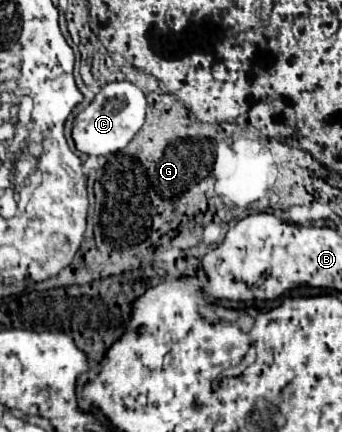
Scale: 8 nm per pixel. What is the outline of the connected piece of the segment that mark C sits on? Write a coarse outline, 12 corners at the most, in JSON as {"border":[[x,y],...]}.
{"border":[[107,83],[75,117],[77,149],[101,157],[127,147],[147,99]]}

